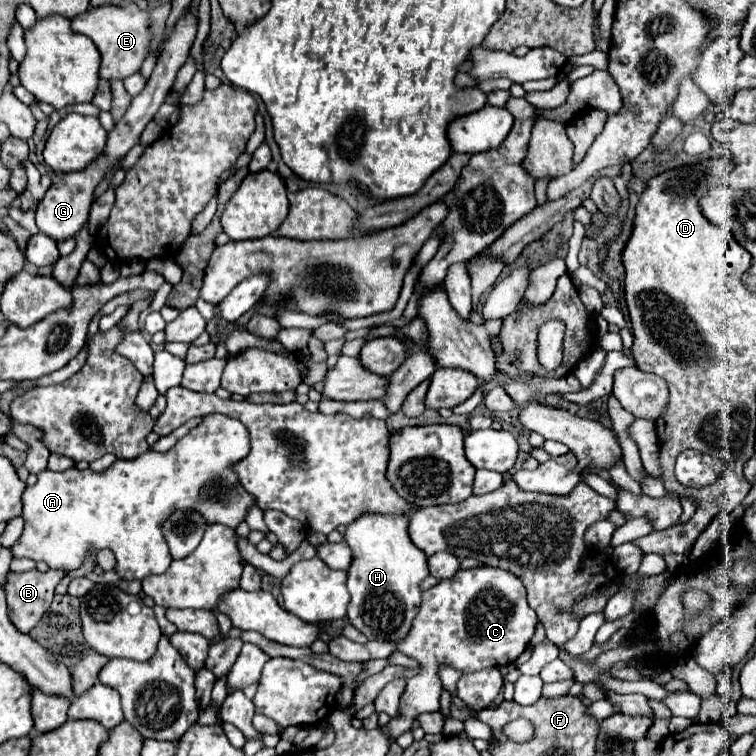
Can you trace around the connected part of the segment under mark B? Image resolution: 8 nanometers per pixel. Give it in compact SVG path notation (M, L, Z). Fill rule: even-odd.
M38 569L14 573L10 571L4 583L8 613L12 617L12 623L22 633L28 633L32 627L38 625L42 615L48 611L54 587L60 583L64 573L48 569L46 573L40 573Z

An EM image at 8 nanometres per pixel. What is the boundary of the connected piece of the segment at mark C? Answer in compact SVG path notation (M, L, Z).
M478 565L468 571L460 569L454 577L444 579L438 585L434 585L432 589L424 591L420 613L416 615L412 629L408 631L408 637L398 643L398 649L404 655L418 661L420 671L416 677L408 679L408 683L406 683L406 691L400 701L400 717L396 717L388 723L390 737L396 739L404 731L410 731L416 715L440 711L440 693L444 687L438 677L438 669L442 665L454 667L456 671L462 671L462 673L474 673L474 671L482 671L482 669L490 669L490 667L508 665L524 653L524 649L528 647L528 643L536 631L536 623L538 623L538 617L536 617L536 611L530 609L530 605L526 601L524 585L520 583L520 579L516 575L506 573L504 569L492 569L488 565Z

